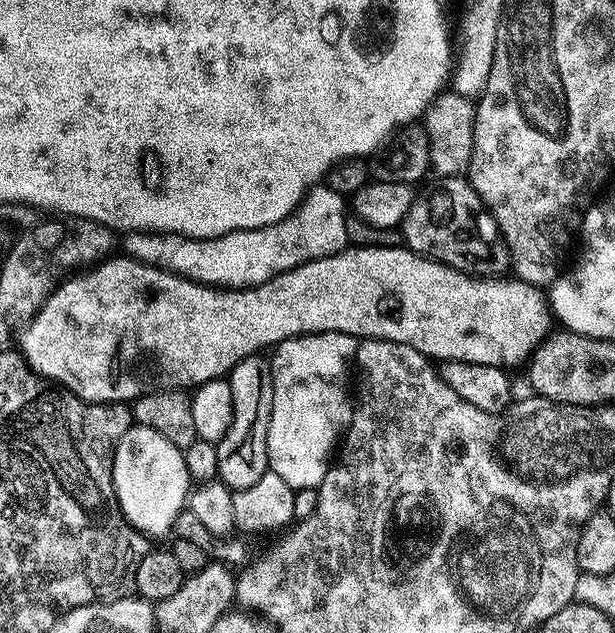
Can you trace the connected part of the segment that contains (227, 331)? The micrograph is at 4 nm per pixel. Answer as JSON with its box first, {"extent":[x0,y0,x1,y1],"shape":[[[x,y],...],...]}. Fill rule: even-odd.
{"extent":[20,245,551,403],"shape":[[[350,245],[343,251],[336,251],[333,255],[319,257],[307,261],[303,265],[293,267],[278,275],[270,277],[266,283],[258,283],[255,287],[243,287],[240,289],[222,289],[204,283],[195,283],[192,279],[184,279],[182,275],[175,275],[172,271],[165,271],[161,267],[152,267],[146,263],[140,263],[137,259],[128,257],[110,257],[96,265],[90,266],[84,273],[74,274],[57,284],[49,292],[49,298],[41,306],[40,311],[28,320],[24,328],[25,336],[21,339],[20,350],[23,352],[26,363],[37,372],[38,375],[54,384],[60,385],[64,390],[78,395],[85,403],[124,403],[139,398],[147,393],[156,391],[171,391],[174,389],[196,389],[201,384],[228,376],[239,361],[243,361],[249,355],[272,349],[278,343],[294,339],[297,335],[314,335],[324,331],[338,331],[348,335],[356,335],[358,340],[386,339],[392,343],[405,343],[411,349],[429,356],[430,360],[455,362],[478,362],[479,365],[497,366],[504,369],[512,369],[516,363],[530,358],[533,348],[550,332],[551,308],[540,286],[525,283],[516,277],[509,279],[497,279],[501,277],[474,277],[466,275],[463,271],[456,271],[446,263],[437,263],[434,259],[427,259],[423,255],[417,255],[408,247],[359,247]]]}

